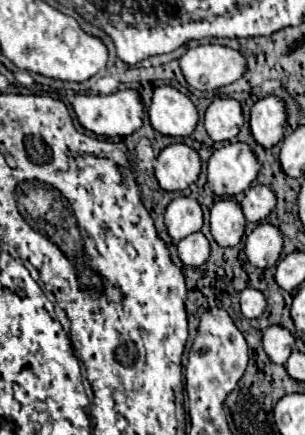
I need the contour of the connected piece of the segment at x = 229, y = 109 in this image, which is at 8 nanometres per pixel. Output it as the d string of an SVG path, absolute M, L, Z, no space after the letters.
M215 97L215 101L209 105L205 113L205 129L213 141L235 139L243 123L243 107L237 99Z

